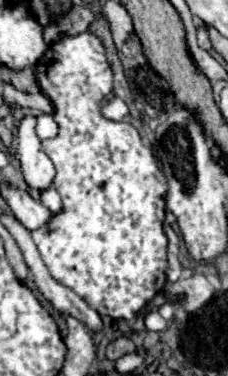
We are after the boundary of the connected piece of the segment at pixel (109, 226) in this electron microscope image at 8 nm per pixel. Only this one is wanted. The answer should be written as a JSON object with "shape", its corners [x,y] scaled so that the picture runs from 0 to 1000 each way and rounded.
{"shape":[[[368,82],[351,93],[263,93],[193,152],[158,168],[158,215],[184,247],[228,269],[254,359],[184,375],[193,407],[246,444],[228,492],[272,524],[272,556],[219,588],[140,614],[140,636],[263,753],[316,763],[404,822],[491,848],[588,848],[596,832],[667,795],[728,753],[728,652],[711,614],[728,471],[702,455],[667,396],[623,380],[614,354],[553,322],[491,322],[447,306],[447,279],[491,253],[491,184],[465,162],[465,130],[430,93]]]}

